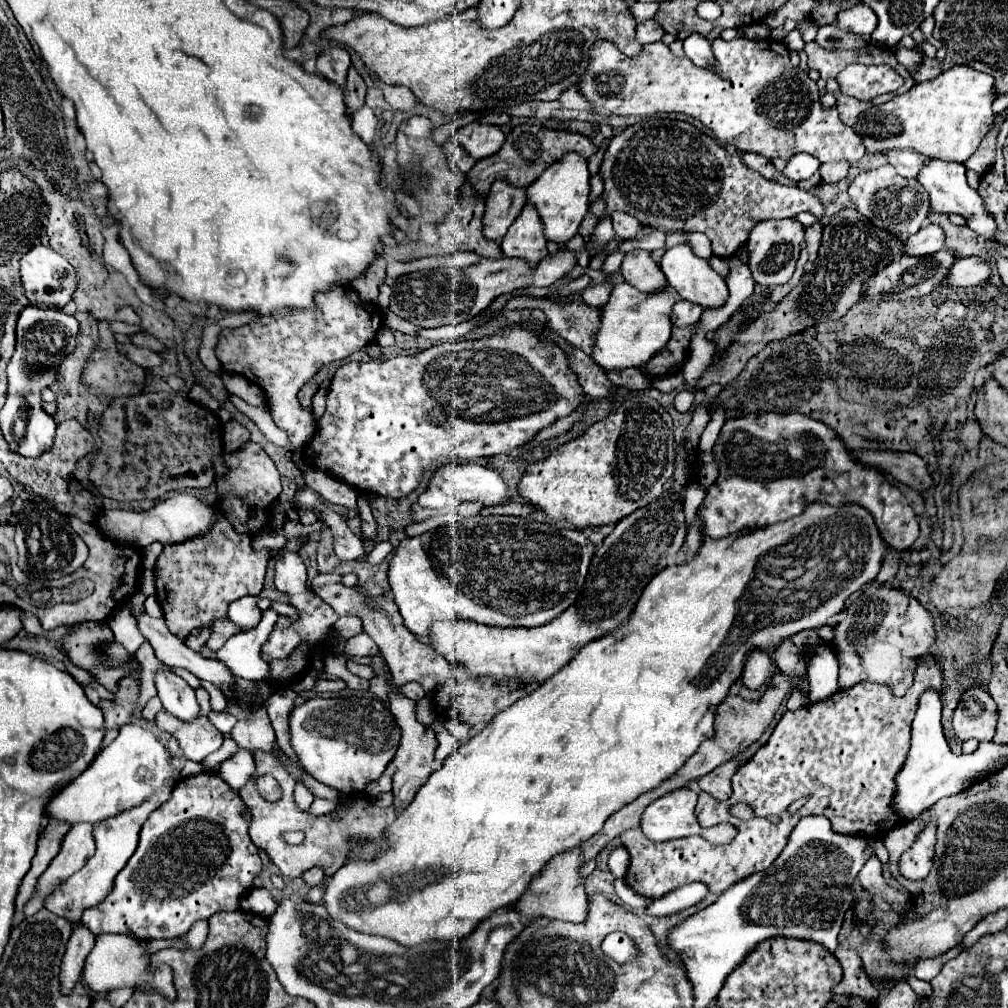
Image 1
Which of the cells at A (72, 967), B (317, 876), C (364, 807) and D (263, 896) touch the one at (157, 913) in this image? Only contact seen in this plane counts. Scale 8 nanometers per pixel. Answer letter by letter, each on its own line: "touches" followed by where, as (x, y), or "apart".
A: touches (88, 927)
B: apart
C: touches (251, 821)
D: touches (243, 897)

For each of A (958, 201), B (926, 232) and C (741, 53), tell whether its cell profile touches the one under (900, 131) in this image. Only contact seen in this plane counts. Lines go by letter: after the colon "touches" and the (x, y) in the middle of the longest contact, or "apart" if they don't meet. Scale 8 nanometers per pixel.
A: touches (948, 160)
B: apart
C: touches (860, 139)

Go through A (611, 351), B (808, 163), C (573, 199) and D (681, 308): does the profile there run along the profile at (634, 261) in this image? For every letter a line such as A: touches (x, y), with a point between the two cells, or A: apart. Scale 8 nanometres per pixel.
A: touches (644, 290)
B: apart
C: apart
D: apart

